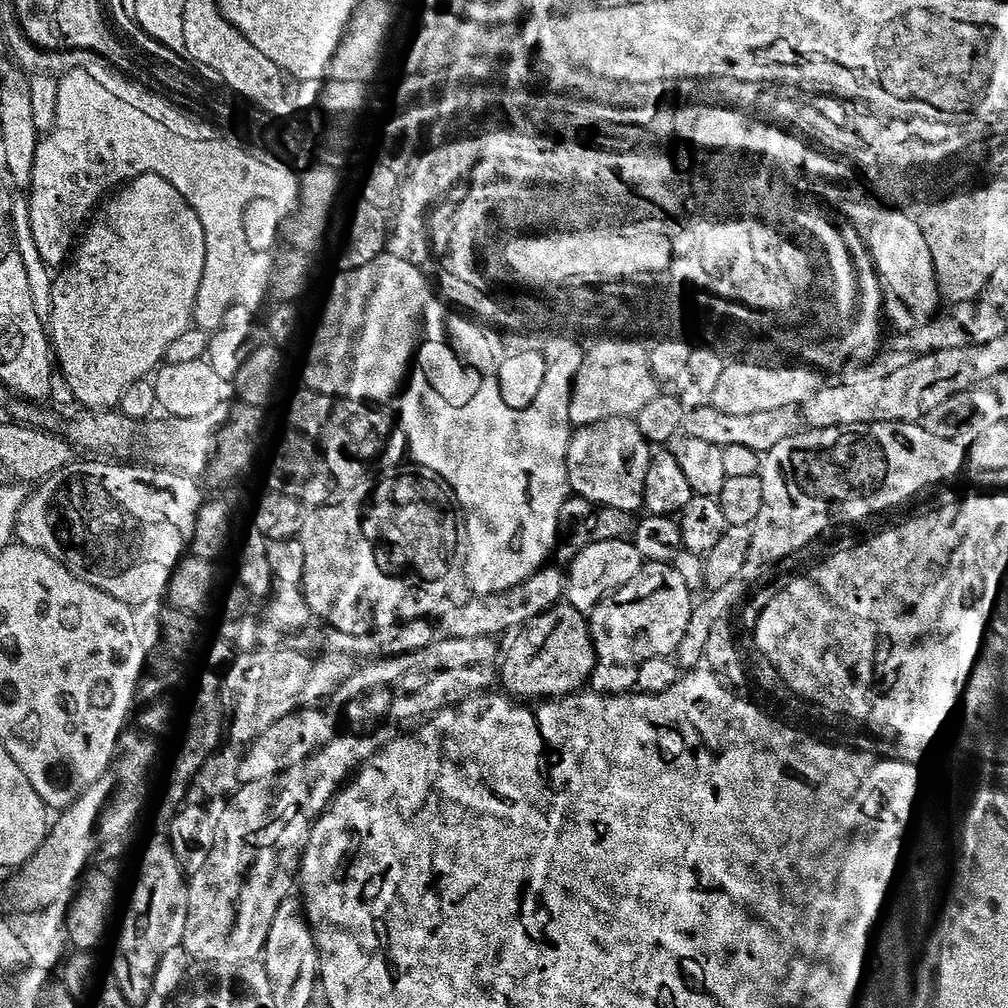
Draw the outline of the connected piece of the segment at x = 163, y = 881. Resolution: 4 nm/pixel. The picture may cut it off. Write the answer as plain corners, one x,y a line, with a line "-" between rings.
167,839
152,840
140,856
132,889
128,892
128,905
124,917
119,917
120,956
124,959
124,972
128,975
126,992
129,1005
136,1003
151,993
152,983
156,980
159,959
170,946
181,943
186,930
188,917
188,880
174,856
172,845

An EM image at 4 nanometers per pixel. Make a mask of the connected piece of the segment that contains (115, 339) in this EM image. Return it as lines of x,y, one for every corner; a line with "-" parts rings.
153,172
136,176
133,180
127,181
119,190
113,191
95,209
91,220
83,229
66,263
57,271
61,272
57,274
56,281
53,284
51,281
50,315
46,320
46,328
50,333
50,348
54,353
59,375
60,372
64,375
64,380
68,383
73,398
80,403
79,407
84,410
112,410
116,408
118,398
122,398
122,390
126,390
130,382
148,376
163,361
166,346
170,346
171,339
178,338
178,334
182,334
182,330
186,330
192,324
194,298
198,294
198,282
202,282
202,266
206,262
206,238
202,234
202,222
198,222
198,214
194,214
194,210
185,202
182,194
178,194
178,190
174,190
174,186
166,182
166,178

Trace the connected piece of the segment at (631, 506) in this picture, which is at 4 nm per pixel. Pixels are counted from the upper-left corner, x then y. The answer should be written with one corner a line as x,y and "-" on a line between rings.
619,416
577,427
566,454
569,489
592,504
639,513
644,502
646,472
652,453
653,449
644,439
635,419

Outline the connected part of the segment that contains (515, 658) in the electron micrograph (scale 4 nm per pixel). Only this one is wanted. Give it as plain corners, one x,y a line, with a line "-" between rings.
567,602
547,608
542,614
538,614
532,621
519,629
512,638
512,645
509,646
508,653
504,656
504,665
499,665
498,680
501,685
504,683
503,691
513,698
528,698
524,696
555,698
569,696
571,692
579,692
587,685
588,675
594,670
598,659
592,634
588,629
587,615

